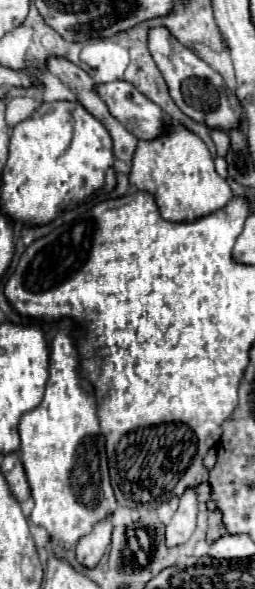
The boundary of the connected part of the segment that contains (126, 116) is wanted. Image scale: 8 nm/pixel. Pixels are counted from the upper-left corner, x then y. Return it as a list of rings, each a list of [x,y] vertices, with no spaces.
[[[128,81],[98,83],[96,93],[108,105],[110,113],[138,139],[154,139],[164,131],[164,111]]]

